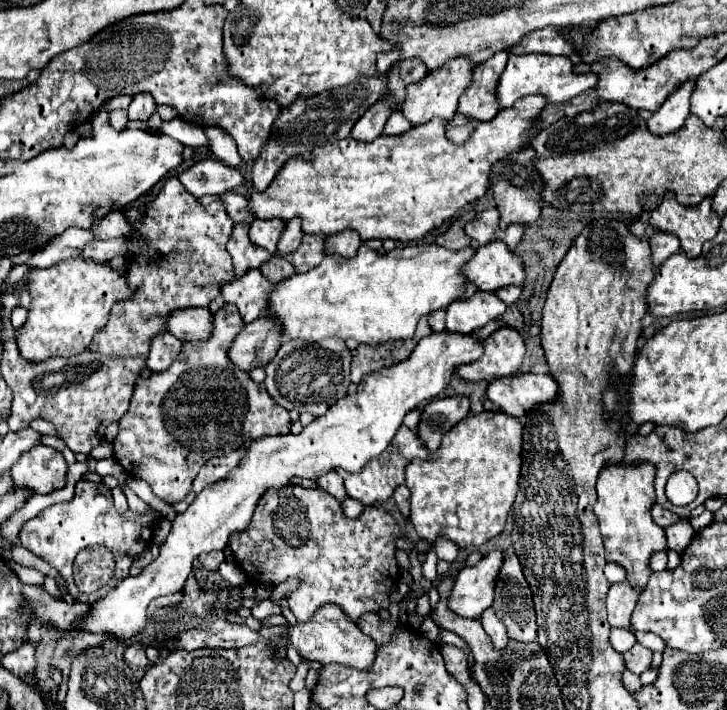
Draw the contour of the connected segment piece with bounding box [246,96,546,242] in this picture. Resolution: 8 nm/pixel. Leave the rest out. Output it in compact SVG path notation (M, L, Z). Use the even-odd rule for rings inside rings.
M524 96L516 100L510 108L500 110L492 120L474 122L474 134L468 138L464 146L456 146L448 142L446 138L448 123L440 118L434 118L432 122L422 126L414 126L412 130L398 136L382 134L370 144L356 142L350 136L344 140L330 142L326 146L312 150L308 158L296 156L288 164L284 164L264 192L252 190L252 194L248 196L246 210L254 218L262 218L262 220L280 218L288 222L292 218L300 218L304 234L332 236L342 230L354 230L360 234L364 242L372 238L378 238L378 240L392 238L400 242L418 240L430 230L442 226L442 222L450 220L454 212L478 200L488 190L490 186L488 174L492 164L512 154L512 150L522 150L526 144L530 144L534 136L530 134L530 126L538 118L544 106L546 106L544 98Z

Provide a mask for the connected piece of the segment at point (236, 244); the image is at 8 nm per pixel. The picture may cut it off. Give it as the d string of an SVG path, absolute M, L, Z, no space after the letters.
M236 224L232 238L228 242L228 252L234 262L234 272L238 278L242 278L248 270L258 270L264 262L270 260L270 254L266 250L260 250L258 246L252 246L248 238L248 224Z

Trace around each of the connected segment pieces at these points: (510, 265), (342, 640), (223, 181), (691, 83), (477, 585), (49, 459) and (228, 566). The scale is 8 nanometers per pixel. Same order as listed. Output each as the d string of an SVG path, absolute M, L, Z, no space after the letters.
M490 242L488 246L480 246L476 250L474 258L464 266L464 272L468 274L468 280L484 292L496 292L496 290L500 290L504 286L510 286L510 284L524 286L524 280L526 280L522 258L518 254L514 254L512 250L508 250L504 246L504 242Z
M322 606L312 622L306 624L296 624L288 628L290 640L294 644L294 648L298 650L298 654L304 660L312 660L312 662L320 662L320 664L342 664L342 666L350 666L356 670L368 670L374 664L376 658L376 642L362 634L360 628L350 622L350 618L336 606Z
M214 158L198 160L196 164L186 168L184 172L180 172L178 180L186 188L186 192L192 194L194 198L202 198L206 194L218 196L222 192L242 186L242 182L244 182L242 174L236 168L226 166Z
M688 80L680 84L668 96L668 100L660 106L660 110L652 114L652 118L648 120L648 130L652 134L670 134L670 132L676 132L684 124L684 120L690 114L688 106L690 106L690 96L692 96L694 86L696 86L696 80Z
M492 550L476 566L462 568L448 598L448 608L464 618L478 618L486 608L490 608L502 560L504 552Z
M40 444L24 454L10 474L16 486L32 486L34 492L48 494L66 486L68 464L58 450Z
M224 561L218 569L219 574L224 580L228 580L232 586L244 586L246 584L246 574L236 566L233 561Z

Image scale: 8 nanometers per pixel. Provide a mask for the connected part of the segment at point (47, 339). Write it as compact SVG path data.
M68 258L44 270L30 270L26 276L26 288L28 288L28 294L32 296L28 320L24 322L20 330L16 330L16 344L26 362L44 362L56 356L72 358L88 350L94 334L106 326L112 304L132 294L132 290L128 290L126 286L124 272L112 270L108 264L102 264L102 262L92 262L92 260L82 260L82 258Z

